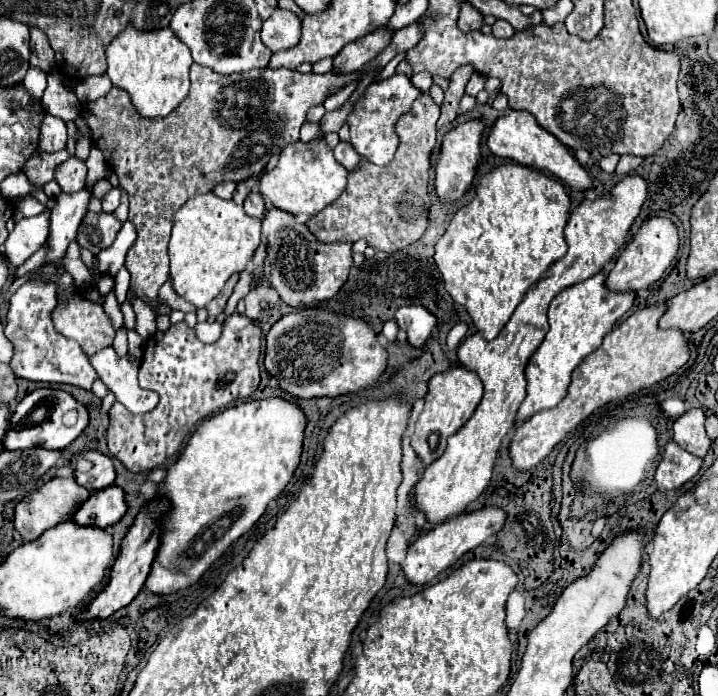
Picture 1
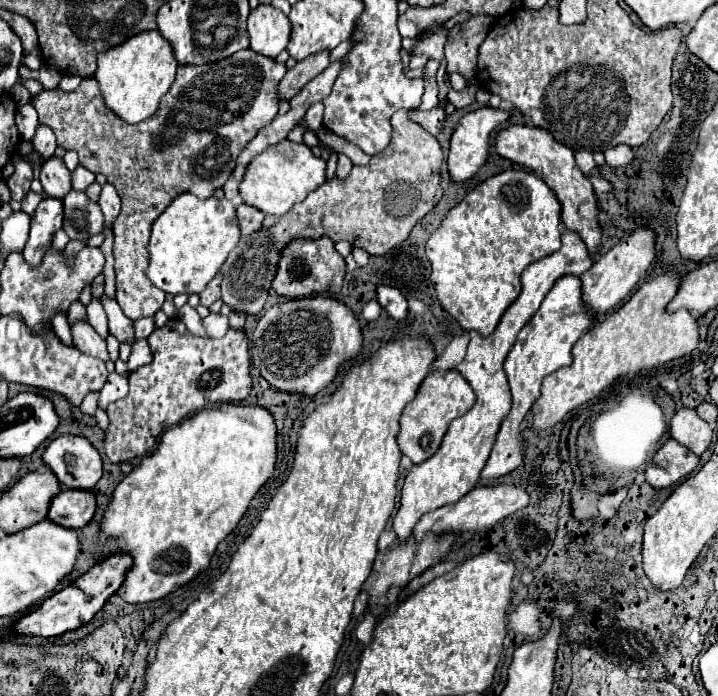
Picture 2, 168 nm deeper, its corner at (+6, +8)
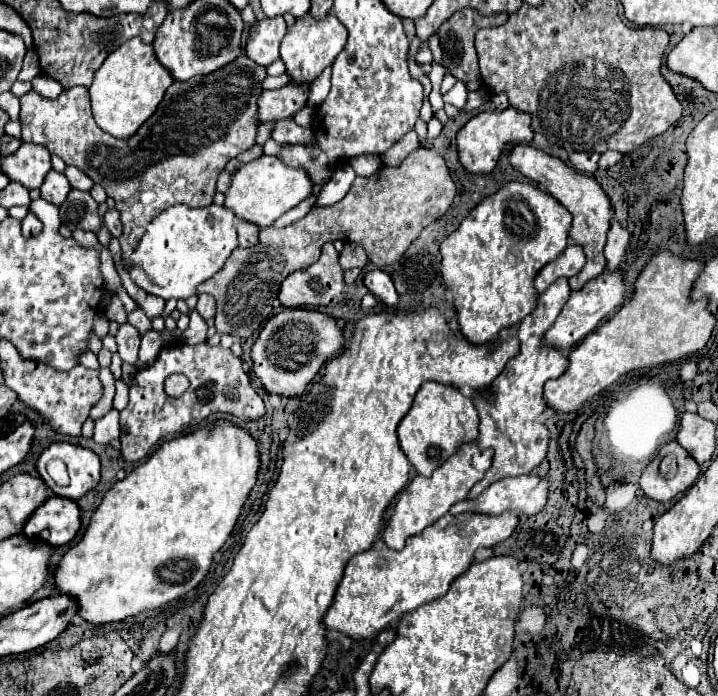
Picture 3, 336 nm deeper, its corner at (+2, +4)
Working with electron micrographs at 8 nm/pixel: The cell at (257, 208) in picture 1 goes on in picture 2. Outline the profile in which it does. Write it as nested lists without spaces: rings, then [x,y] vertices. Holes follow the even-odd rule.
[[[240,204],[238,206],[238,222],[240,222],[240,232],[242,236],[248,236],[256,230],[260,230],[262,226],[262,220],[264,220],[264,214],[248,204]]]

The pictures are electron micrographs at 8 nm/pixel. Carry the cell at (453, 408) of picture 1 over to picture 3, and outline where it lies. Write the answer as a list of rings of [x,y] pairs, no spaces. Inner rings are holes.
[[[424,382],[414,398],[410,412],[398,426],[400,448],[410,464],[422,476],[430,476],[448,456],[456,452],[460,442],[470,442],[478,436],[480,416],[472,398],[466,398],[458,388],[444,386],[440,382]]]

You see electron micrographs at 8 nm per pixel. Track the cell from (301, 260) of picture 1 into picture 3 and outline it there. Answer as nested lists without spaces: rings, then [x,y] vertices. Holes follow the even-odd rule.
[[[330,242],[322,246],[322,254],[320,254],[318,262],[310,264],[304,270],[288,274],[288,278],[282,282],[280,294],[278,294],[280,304],[288,306],[288,308],[304,308],[304,304],[312,304],[312,308],[314,306],[334,306],[334,304],[342,302],[344,298],[346,298],[344,270],[340,266],[340,256]]]

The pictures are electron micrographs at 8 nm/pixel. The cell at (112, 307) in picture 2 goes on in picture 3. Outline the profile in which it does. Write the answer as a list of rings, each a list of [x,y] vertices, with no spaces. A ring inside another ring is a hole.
[[[124,322],[118,328],[116,342],[118,342],[118,352],[122,352],[122,360],[136,364],[138,348],[140,348],[140,332],[132,324]]]

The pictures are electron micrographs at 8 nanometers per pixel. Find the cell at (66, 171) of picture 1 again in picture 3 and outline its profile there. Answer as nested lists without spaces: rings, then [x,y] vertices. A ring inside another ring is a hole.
[[[50,170],[44,178],[44,184],[40,186],[42,198],[48,200],[50,204],[56,204],[56,206],[60,206],[66,200],[70,190],[72,190],[72,186],[68,184],[68,178],[56,170]]]

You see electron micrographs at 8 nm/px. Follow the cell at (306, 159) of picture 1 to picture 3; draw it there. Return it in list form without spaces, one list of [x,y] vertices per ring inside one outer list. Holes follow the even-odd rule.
[[[262,156],[258,160],[244,164],[232,176],[232,186],[230,186],[230,192],[226,192],[224,206],[232,208],[236,218],[248,220],[258,224],[260,228],[266,228],[282,214],[286,214],[302,200],[306,200],[312,194],[312,188],[314,188],[314,182],[304,168],[286,166],[278,156]]]

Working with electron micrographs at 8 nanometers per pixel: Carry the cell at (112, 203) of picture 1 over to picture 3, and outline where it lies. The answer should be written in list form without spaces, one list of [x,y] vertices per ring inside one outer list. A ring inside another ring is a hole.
[[[110,208],[106,214],[104,214],[104,224],[106,228],[110,230],[110,234],[114,238],[118,238],[122,234],[122,222],[120,222],[120,212],[116,208]]]

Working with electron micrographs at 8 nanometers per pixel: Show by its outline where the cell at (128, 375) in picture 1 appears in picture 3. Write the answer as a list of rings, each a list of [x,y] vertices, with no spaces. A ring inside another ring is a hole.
[[[110,410],[106,416],[96,420],[96,428],[94,428],[94,440],[100,444],[108,444],[112,438],[118,438],[120,434],[120,426],[118,426],[118,410]]]

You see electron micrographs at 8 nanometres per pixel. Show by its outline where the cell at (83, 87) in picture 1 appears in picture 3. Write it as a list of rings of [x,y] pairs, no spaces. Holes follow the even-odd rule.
[[[40,74],[40,76],[36,76],[36,78],[32,80],[32,88],[34,88],[38,94],[46,96],[46,98],[56,98],[56,96],[60,96],[62,90],[64,90],[64,88],[58,84],[58,80],[52,80],[52,78],[44,76],[44,74]]]

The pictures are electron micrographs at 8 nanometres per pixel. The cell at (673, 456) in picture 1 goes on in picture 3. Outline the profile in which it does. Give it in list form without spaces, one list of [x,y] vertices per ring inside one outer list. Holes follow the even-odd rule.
[[[676,442],[660,448],[656,458],[640,476],[640,488],[652,500],[666,502],[686,492],[698,478],[700,464]]]

